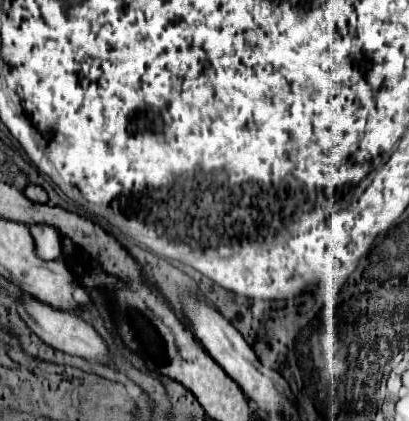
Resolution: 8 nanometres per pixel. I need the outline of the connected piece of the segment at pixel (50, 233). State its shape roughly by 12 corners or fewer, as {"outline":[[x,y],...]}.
{"outline":[[32,225],[38,255],[58,259],[62,235],[50,225]]}

